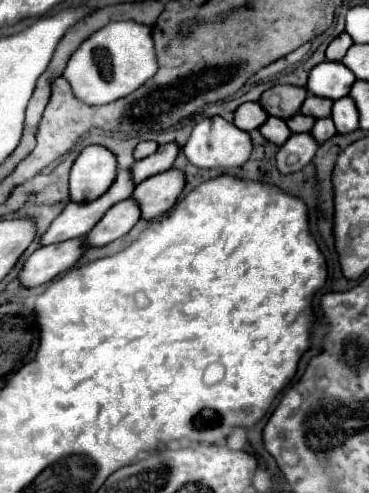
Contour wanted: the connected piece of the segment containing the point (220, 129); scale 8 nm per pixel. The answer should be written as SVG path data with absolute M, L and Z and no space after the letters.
M215 115L215 117L205 117L201 123L197 123L191 131L189 141L183 147L183 153L187 155L187 159L201 167L201 169L225 169L225 167L241 167L249 155L251 155L251 137L247 131L241 131L239 127L235 127L233 123L225 121L223 117Z

